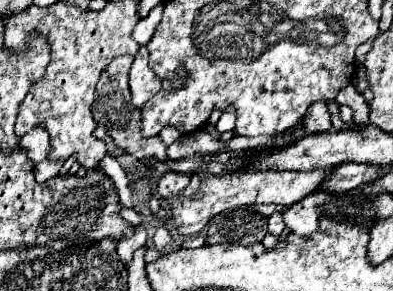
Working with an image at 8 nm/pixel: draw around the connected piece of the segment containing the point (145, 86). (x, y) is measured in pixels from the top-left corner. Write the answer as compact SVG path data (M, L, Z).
M141 47L133 59L131 71L129 71L129 87L131 87L131 105L143 107L145 101L161 91L161 79L149 69L147 65L149 53L147 47Z

